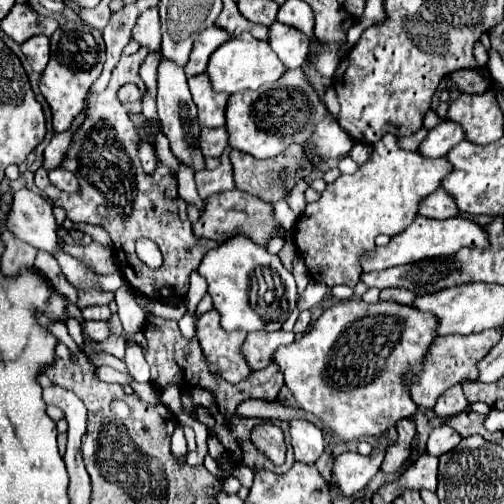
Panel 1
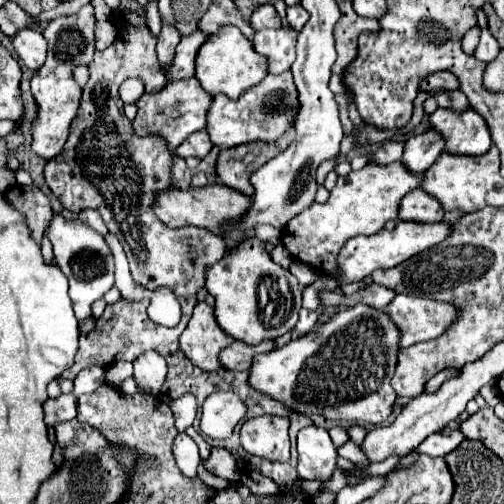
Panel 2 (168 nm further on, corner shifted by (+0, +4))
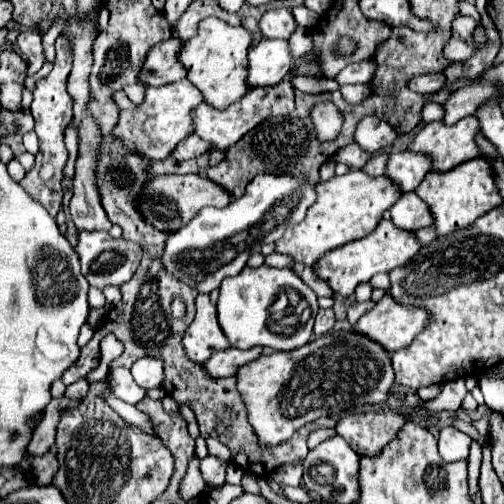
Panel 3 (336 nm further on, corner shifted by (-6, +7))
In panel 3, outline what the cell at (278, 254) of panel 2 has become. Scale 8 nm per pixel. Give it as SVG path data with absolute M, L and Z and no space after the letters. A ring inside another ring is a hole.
M272 252L272 254L268 254L268 256L264 258L264 264L266 264L266 266L284 266L284 268L290 268L290 266L292 266L292 258L290 258L290 256L284 256L284 254Z

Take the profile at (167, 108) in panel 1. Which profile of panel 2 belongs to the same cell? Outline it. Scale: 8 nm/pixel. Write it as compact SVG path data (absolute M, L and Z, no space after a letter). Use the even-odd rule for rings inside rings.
M162 25L162 33L158 37L158 61L162 67L166 67L170 61L172 61L172 53L176 51L176 45L180 41L180 33L174 29L174 27L168 27L168 25Z

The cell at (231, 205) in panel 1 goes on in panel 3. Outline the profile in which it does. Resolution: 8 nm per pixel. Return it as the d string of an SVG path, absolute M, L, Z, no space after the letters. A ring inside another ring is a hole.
M164 174L150 178L146 182L146 188L138 198L138 210L142 212L142 218L154 228L162 232L176 232L182 226L186 226L204 206L224 208L230 202L230 198L232 196L222 186L210 184L210 180L204 174L184 174L184 176Z

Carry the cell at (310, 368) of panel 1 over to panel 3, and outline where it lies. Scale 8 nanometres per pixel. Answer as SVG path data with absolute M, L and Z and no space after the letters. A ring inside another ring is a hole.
M332 332L326 336L320 336L306 346L292 350L292 352L274 352L272 356L260 356L252 360L250 364L242 366L236 372L236 388L246 404L248 420L260 440L266 448L278 446L280 442L288 440L298 428L304 424L322 418L322 416L342 416L348 408L354 408L358 404L380 404L386 400L390 386L394 384L394 370L388 352L374 344L372 340L348 332Z

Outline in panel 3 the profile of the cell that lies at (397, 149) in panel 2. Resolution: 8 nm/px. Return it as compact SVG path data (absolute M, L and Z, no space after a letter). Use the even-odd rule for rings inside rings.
M378 154L378 156L374 156L362 170L364 170L368 176L372 176L372 178L382 176L382 174L384 174L384 168L386 168L386 160L388 160L388 154Z

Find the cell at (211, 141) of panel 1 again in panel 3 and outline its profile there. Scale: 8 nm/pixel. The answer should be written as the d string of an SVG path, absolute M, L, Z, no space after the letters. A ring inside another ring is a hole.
M190 134L186 140L182 140L178 146L176 146L176 150L172 152L172 156L176 158L176 160L190 160L190 158L198 158L198 156L202 156L202 154L206 154L210 150L210 144L208 142L204 142L202 138L198 138L198 136L194 136L194 134Z

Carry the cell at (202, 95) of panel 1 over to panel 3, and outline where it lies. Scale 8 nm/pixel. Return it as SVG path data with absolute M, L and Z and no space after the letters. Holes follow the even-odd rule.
M184 78L162 88L146 88L144 102L136 108L122 110L114 126L114 138L122 140L126 152L138 152L146 160L164 160L172 154L176 144L194 132L192 108L202 102L202 94Z

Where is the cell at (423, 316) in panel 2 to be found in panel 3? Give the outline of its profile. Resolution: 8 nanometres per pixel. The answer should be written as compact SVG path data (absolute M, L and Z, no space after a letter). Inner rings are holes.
M384 296L370 312L366 312L352 332L370 336L376 344L382 344L386 352L406 348L428 324L428 314L422 308L398 304L392 296Z

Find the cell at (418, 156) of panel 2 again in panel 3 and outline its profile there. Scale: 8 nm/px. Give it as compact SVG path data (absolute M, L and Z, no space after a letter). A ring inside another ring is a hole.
M392 152L388 156L384 176L390 178L402 192L414 192L428 172L430 160L424 154Z

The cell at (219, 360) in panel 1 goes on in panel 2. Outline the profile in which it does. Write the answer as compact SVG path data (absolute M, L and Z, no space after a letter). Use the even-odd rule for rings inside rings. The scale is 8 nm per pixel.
M198 303L190 317L186 331L180 335L180 347L186 357L204 371L220 371L220 351L226 349L234 339L220 329L214 319L214 309L206 303Z

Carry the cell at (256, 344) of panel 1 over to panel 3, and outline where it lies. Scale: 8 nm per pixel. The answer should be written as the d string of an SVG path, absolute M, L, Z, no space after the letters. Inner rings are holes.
M226 348L222 352L216 352L210 360L206 360L204 370L210 374L210 378L228 378L228 376L234 376L240 366L258 358L260 352L262 348L250 348L250 350Z

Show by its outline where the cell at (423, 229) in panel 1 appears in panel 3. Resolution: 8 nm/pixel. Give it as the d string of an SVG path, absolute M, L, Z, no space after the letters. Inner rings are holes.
M380 220L374 232L370 232L366 238L352 240L350 244L344 244L342 248L334 248L334 252L326 252L318 264L314 264L314 272L336 292L342 296L352 296L354 288L362 282L368 282L378 272L390 272L398 266L404 266L414 252L420 250L420 244L412 232L404 232L396 228L390 220Z

